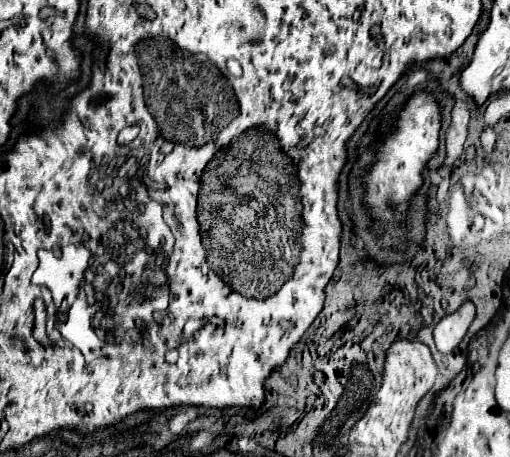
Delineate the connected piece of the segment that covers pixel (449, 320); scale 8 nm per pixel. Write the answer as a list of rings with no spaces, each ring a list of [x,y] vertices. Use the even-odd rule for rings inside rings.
[[[464,303],[458,311],[454,311],[452,315],[446,315],[442,317],[432,335],[434,335],[434,343],[436,343],[436,349],[442,353],[442,355],[448,355],[452,353],[460,341],[464,339],[472,319],[474,319],[474,313],[476,313],[476,307],[472,303]]]

